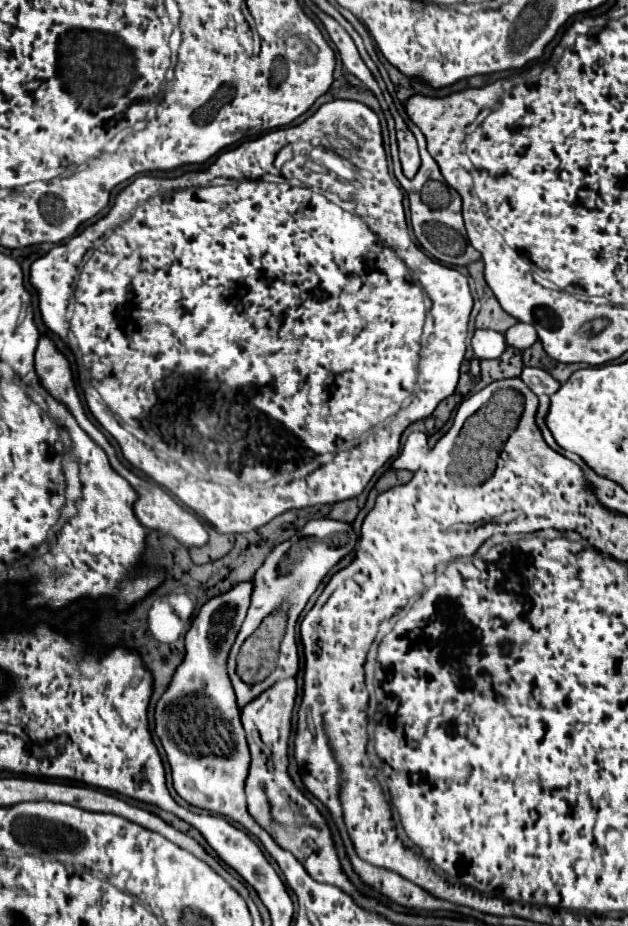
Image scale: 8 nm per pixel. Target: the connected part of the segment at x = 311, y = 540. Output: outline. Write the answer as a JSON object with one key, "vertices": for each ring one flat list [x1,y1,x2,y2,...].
{"vertices":[[320,518,320,520,308,520,306,526,298,534,294,534,284,544,278,544,268,554,262,568,254,576,252,604,250,604,248,616,238,632,238,638,230,650,230,656,228,656,230,676,234,676,234,660,236,660,240,644,246,640,246,636,250,636,256,630,256,624,260,624,260,620,264,620,264,616,268,616,268,612,272,612,272,608,276,608,276,604,280,604,280,600,284,600,284,596,288,596,288,592,292,592,292,600,296,600,296,604,292,604,292,616,288,616,288,632,284,636,284,644,280,646,280,664,296,666,296,652,298,652,298,648,296,648,296,622,298,622,304,606,308,604,310,596,316,592,316,588,324,580,324,576,346,554,352,552,352,548,356,546,356,540,358,540,358,536,352,530,352,524,340,522,340,520,330,520,330,518]]}

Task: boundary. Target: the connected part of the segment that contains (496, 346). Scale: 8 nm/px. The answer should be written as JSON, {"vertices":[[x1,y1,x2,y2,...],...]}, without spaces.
{"vertices":[[477,329,472,338,472,346,478,358,496,358,504,352,504,336,493,330]]}

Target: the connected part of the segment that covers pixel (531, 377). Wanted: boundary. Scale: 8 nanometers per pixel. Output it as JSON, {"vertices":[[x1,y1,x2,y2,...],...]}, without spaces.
{"vertices":[[524,368,520,378,538,396,540,406,536,412,536,420,542,420,542,398,550,398,550,394,554,394,560,388,560,384,556,380,552,380,552,376,548,376,548,372,544,372,540,368]]}

